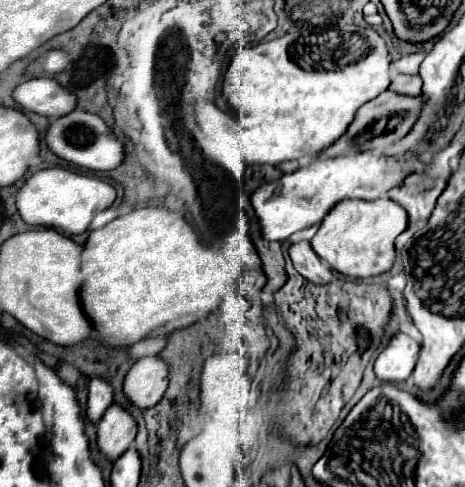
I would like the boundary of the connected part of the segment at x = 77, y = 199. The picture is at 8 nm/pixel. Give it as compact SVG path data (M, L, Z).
M46 168L26 178L24 186L16 194L16 208L22 220L30 226L58 228L68 234L82 234L88 230L94 214L106 210L116 200L116 190L96 178L76 174L64 168Z

